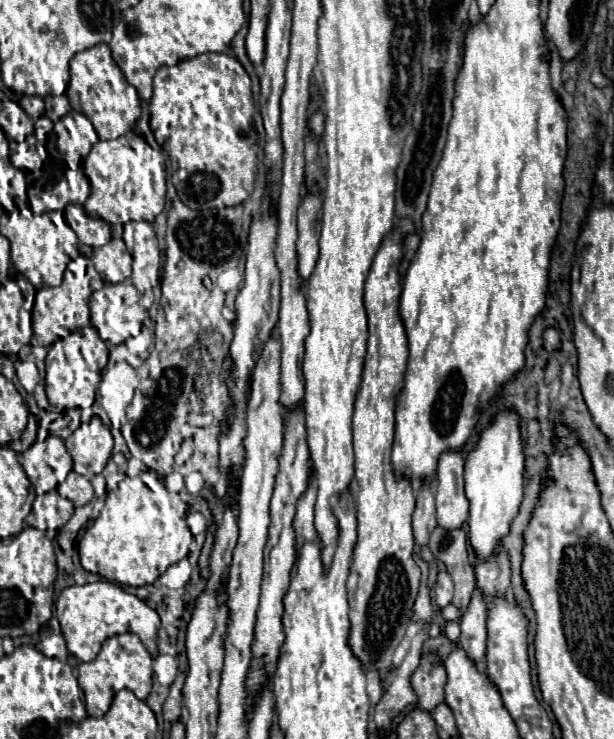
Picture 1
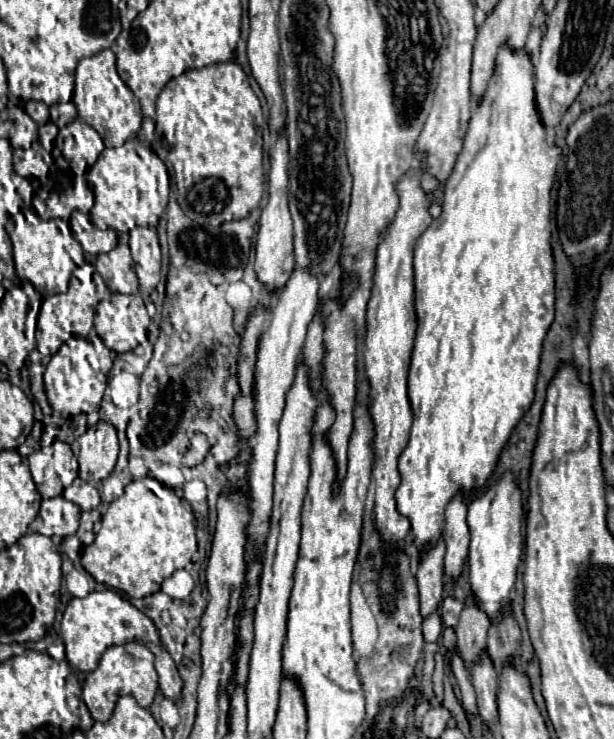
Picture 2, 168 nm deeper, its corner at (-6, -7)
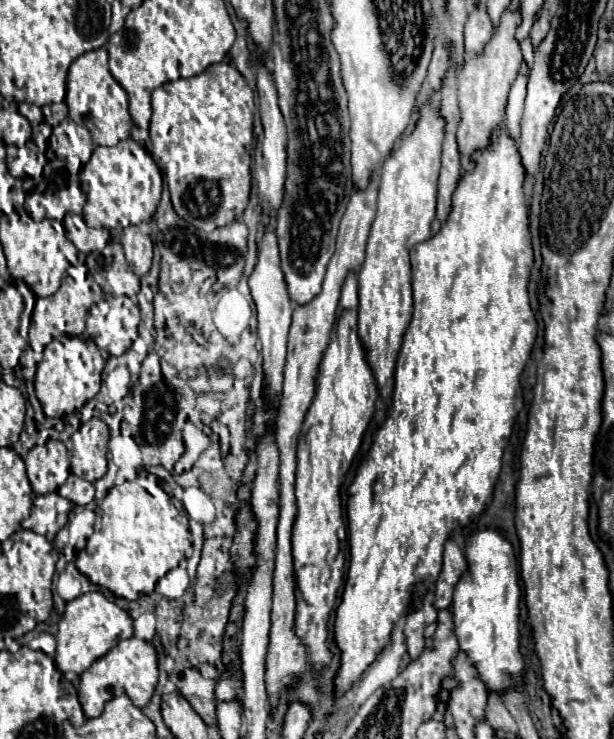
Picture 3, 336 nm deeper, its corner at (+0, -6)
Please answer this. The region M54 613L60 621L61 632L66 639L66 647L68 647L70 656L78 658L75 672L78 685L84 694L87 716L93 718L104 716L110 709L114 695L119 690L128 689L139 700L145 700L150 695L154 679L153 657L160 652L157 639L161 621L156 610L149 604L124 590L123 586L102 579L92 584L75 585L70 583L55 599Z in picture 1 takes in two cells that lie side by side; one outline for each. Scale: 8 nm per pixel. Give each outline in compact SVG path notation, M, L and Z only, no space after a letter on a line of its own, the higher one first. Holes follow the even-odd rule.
M107 579L84 585L70 583L55 599L54 613L60 621L67 650L72 658L74 656L78 658L76 660L78 663L92 662L100 653L101 646L107 638L125 632L137 634L152 657L160 652L157 639L161 621L156 610L138 596L124 590L123 586Z
M133 632L107 638L96 658L92 662L76 664L75 672L78 685L84 694L87 716L93 718L101 718L108 712L114 695L119 690L128 689L139 700L145 700L153 688L153 657L138 635Z

